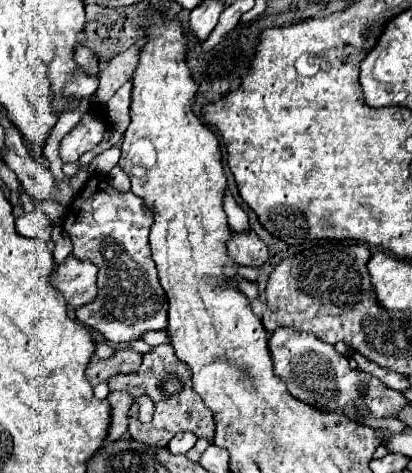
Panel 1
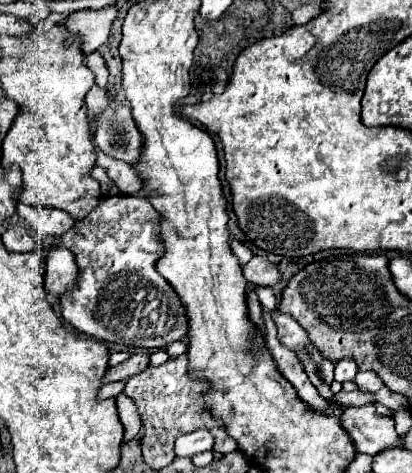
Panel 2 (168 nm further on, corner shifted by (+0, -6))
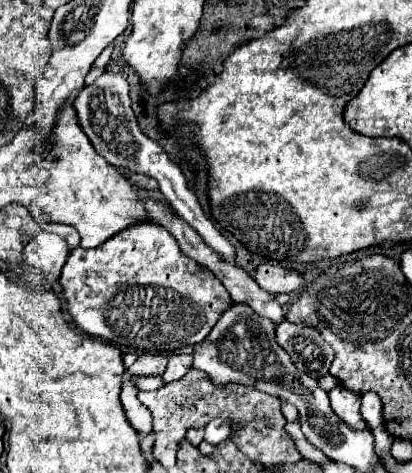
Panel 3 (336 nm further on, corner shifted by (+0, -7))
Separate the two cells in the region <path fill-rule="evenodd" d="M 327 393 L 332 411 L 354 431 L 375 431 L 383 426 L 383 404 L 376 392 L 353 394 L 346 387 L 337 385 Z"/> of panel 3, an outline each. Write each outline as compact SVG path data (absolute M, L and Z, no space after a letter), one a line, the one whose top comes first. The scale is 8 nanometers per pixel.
M337 385L327 393L331 409L341 421L347 423L354 431L370 430L370 426L364 422L363 415L360 414L360 394L353 394L353 391L341 385Z
M366 391L361 395L360 414L363 415L364 422L370 426L371 431L383 426L382 411L383 404L376 392Z

